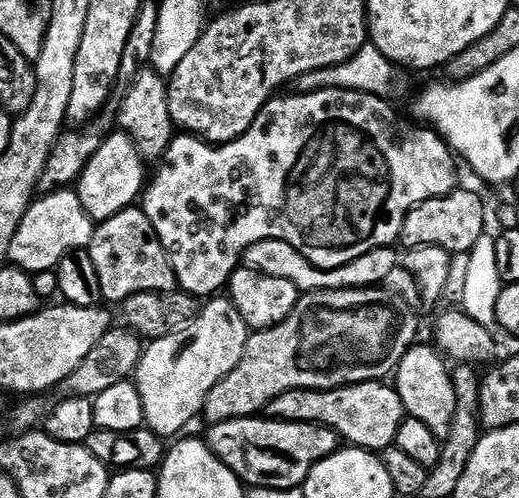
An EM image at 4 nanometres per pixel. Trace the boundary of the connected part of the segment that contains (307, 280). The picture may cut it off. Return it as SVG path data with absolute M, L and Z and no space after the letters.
M262 240L244 253L242 265L254 272L262 272L266 276L278 276L281 280L290 280L290 284L297 286L301 292L309 290L363 290L387 283L390 272L394 272L394 268L398 264L396 252L395 249L383 246L377 250L366 252L366 256L362 256L358 260L350 260L350 264L342 264L342 268L323 270L310 264L310 260L306 260L306 256L302 256L302 252L298 252L298 248L294 248L282 240Z

